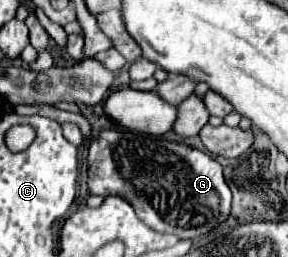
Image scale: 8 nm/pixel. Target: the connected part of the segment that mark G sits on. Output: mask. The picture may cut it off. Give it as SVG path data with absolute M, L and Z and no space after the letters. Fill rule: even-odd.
M101 129L89 147L87 159L89 191L93 195L117 195L127 199L137 217L159 233L195 239L209 233L229 215L231 189L225 183L221 163L185 143L163 141L127 129Z

